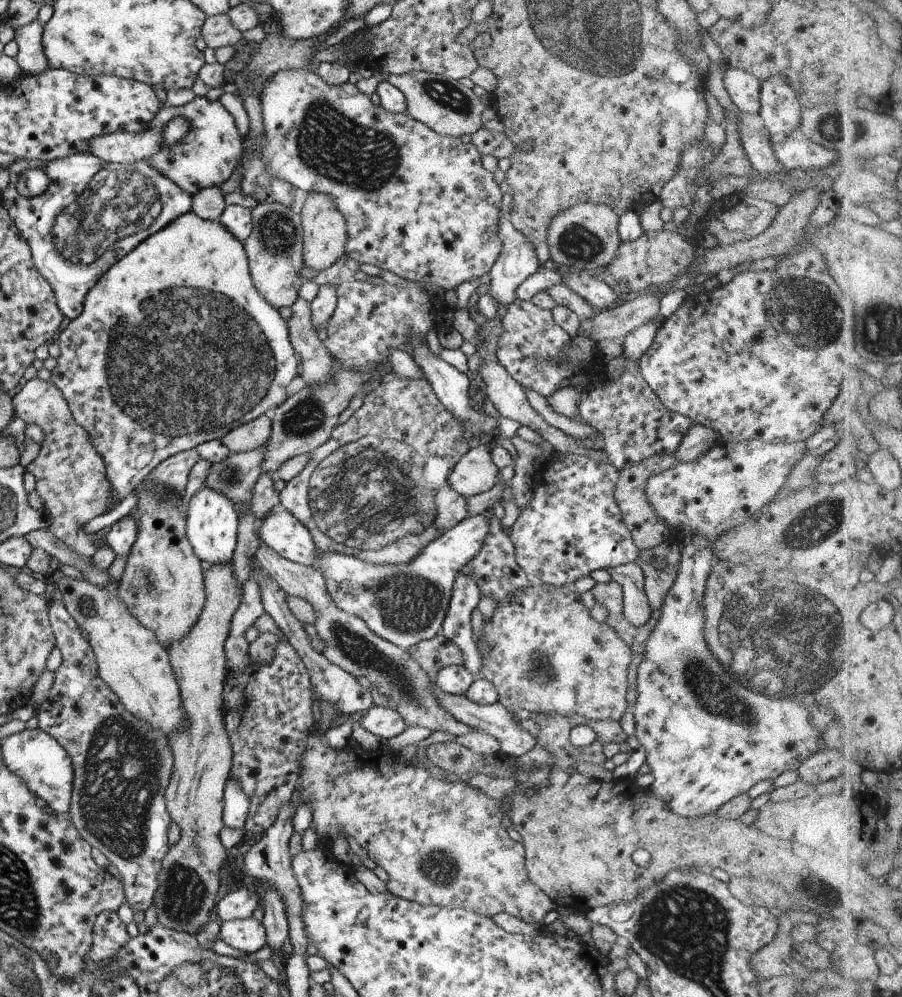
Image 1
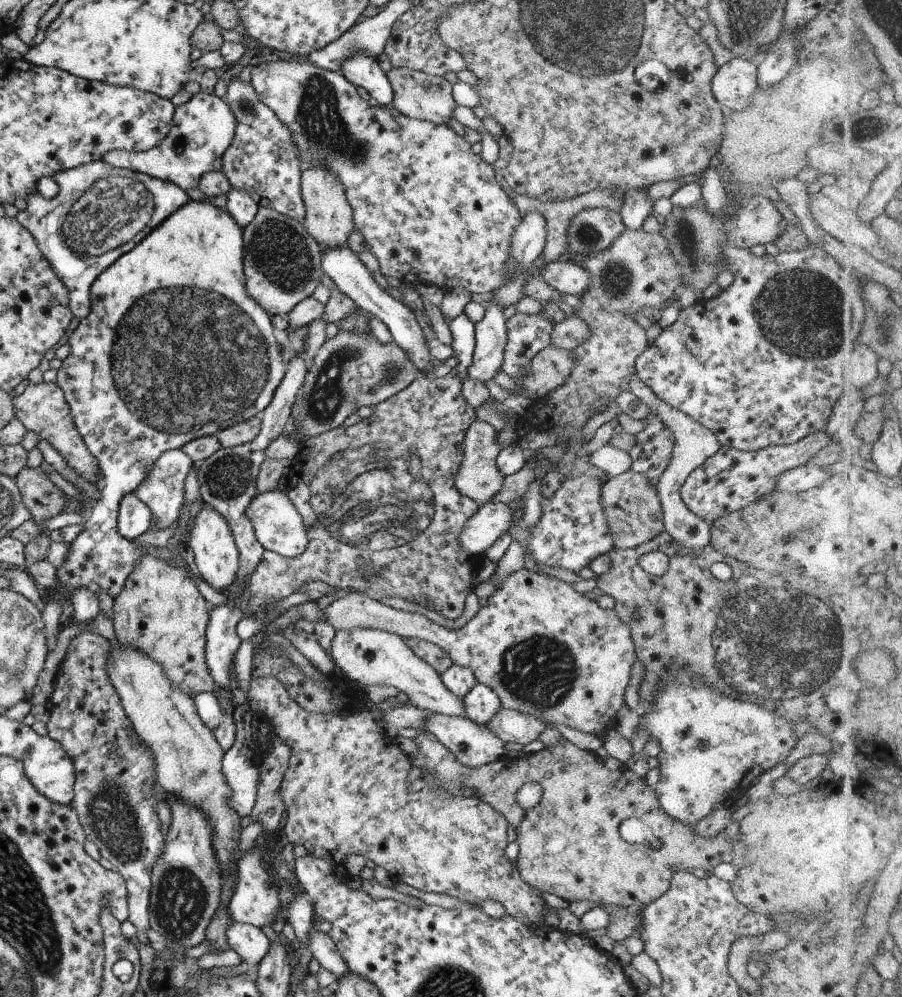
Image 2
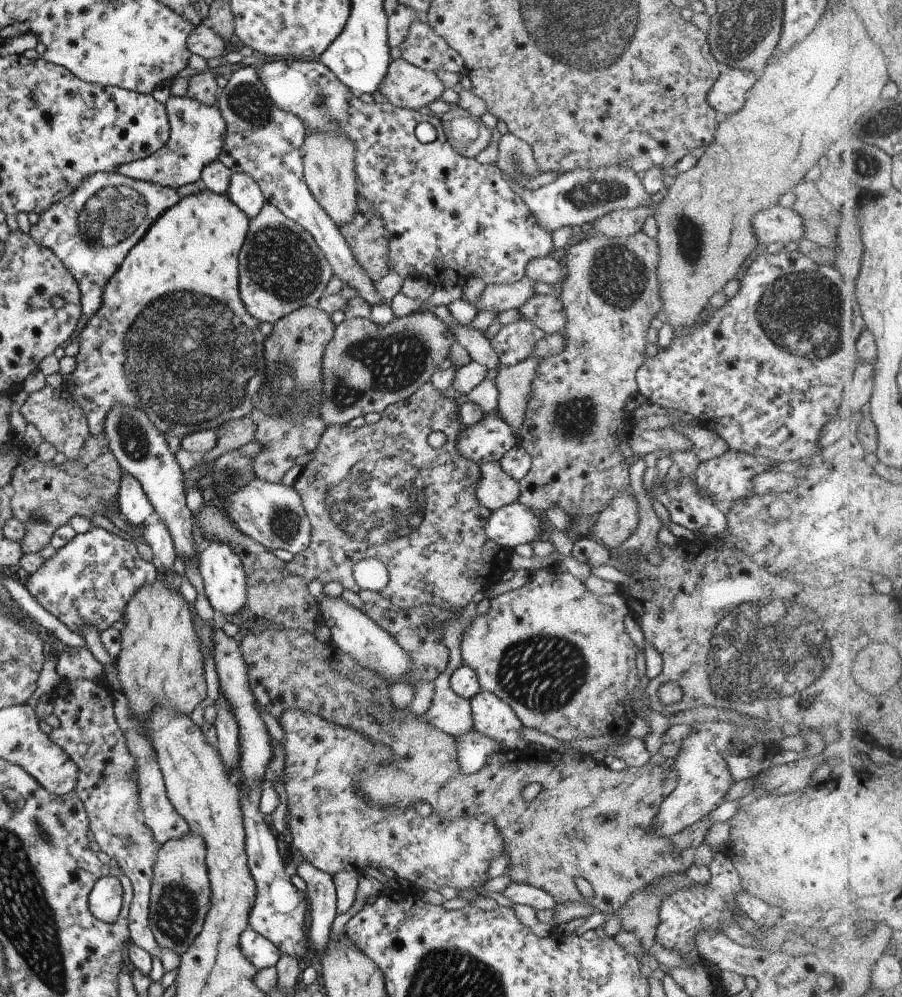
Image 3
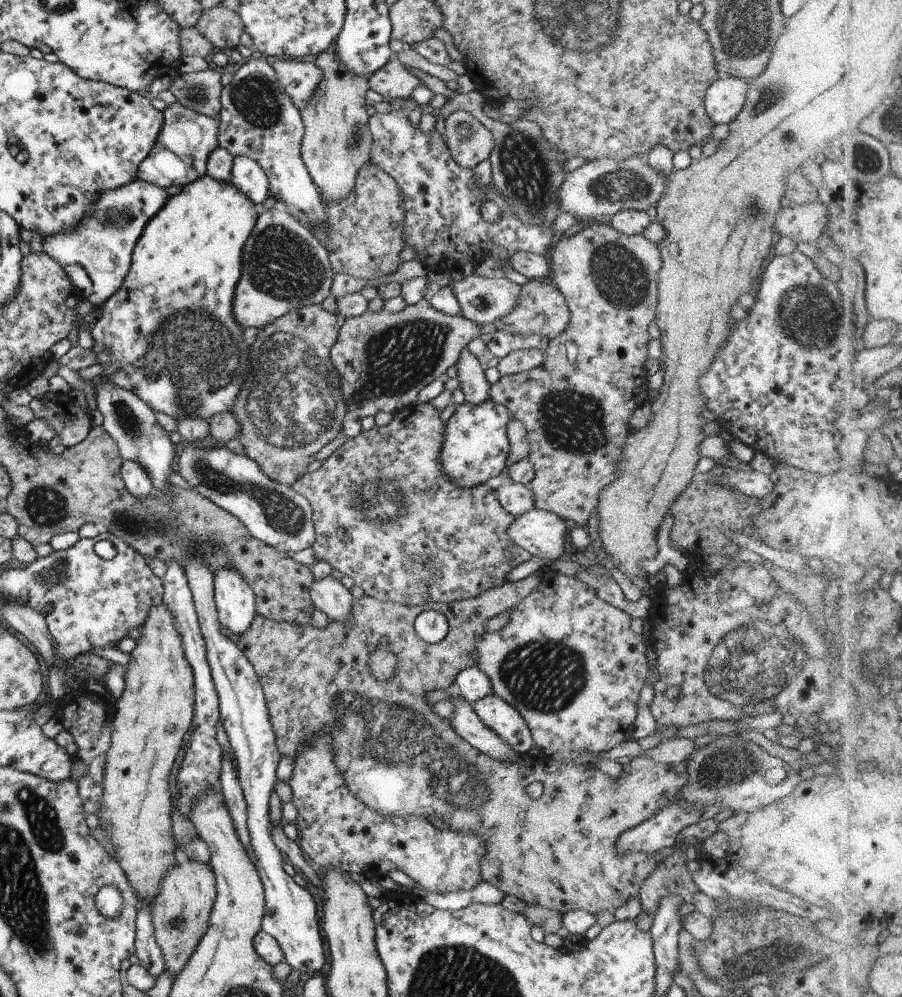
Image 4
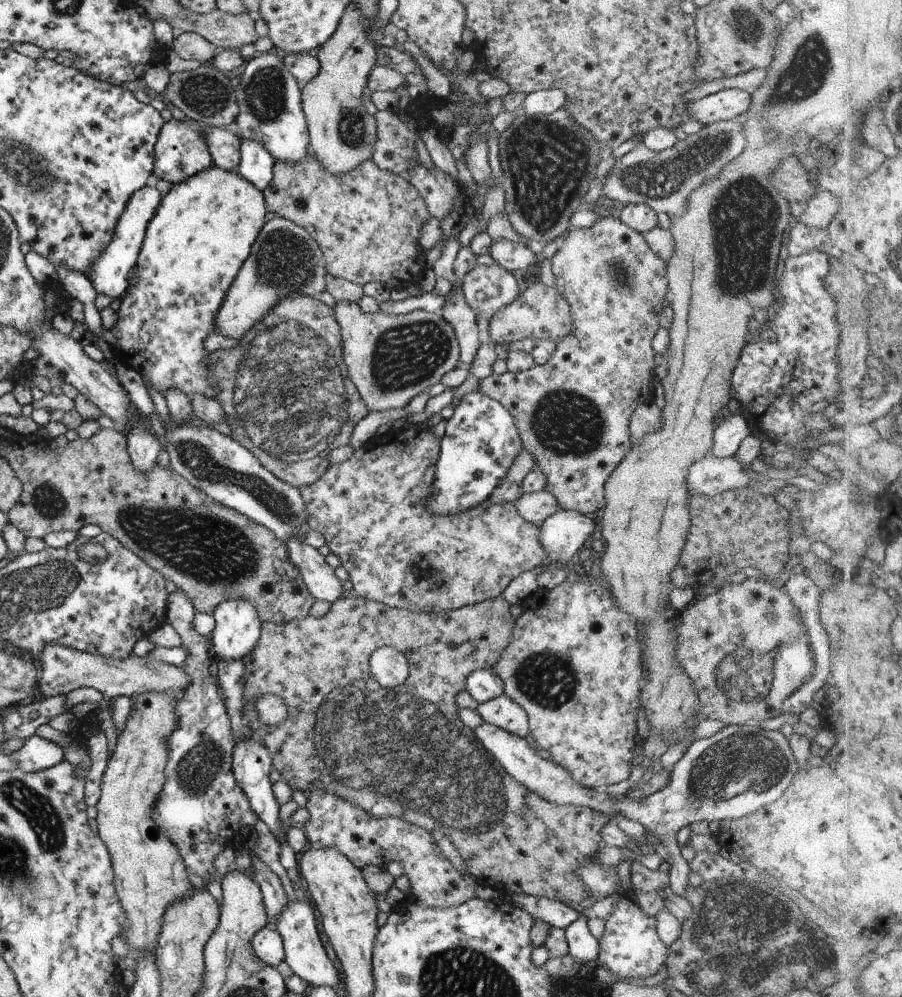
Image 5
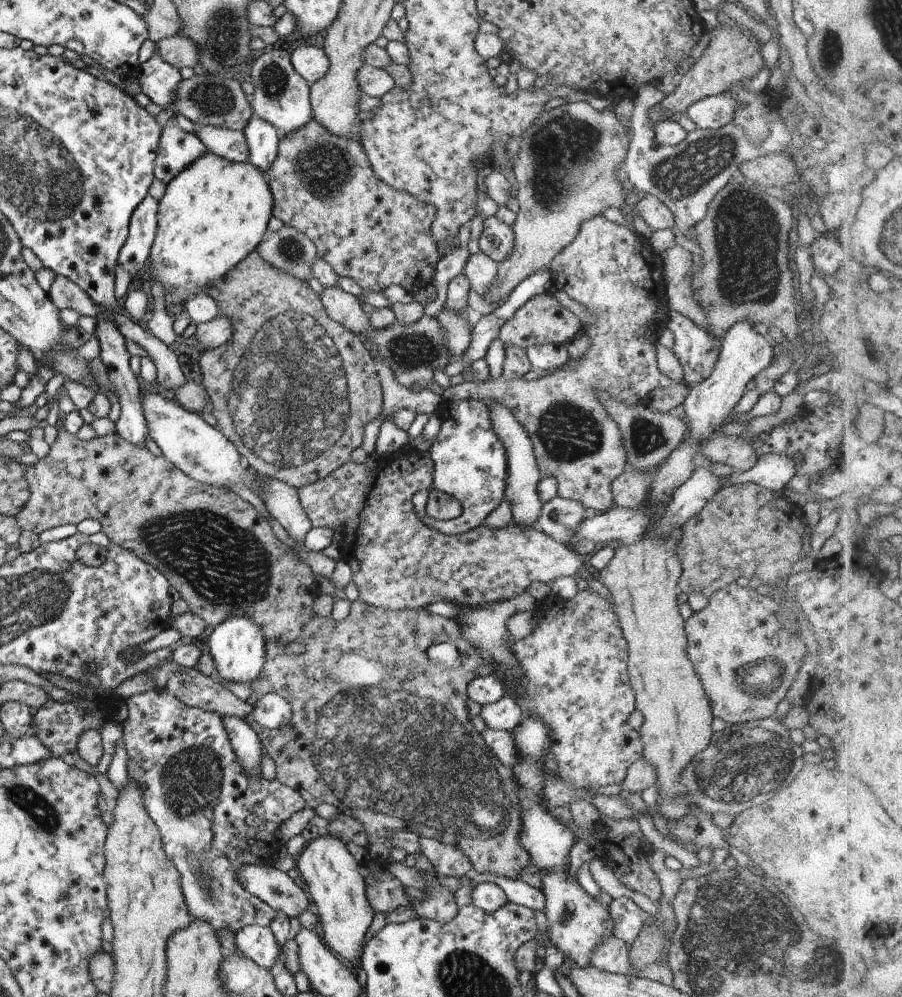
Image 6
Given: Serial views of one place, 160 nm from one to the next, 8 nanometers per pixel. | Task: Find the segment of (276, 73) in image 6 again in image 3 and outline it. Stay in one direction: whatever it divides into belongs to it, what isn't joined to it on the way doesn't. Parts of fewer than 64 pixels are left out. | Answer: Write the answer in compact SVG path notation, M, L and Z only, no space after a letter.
M251 66L239 68L231 74L217 97L216 107L226 126L223 146L216 159L232 173L248 174L257 183L265 202L304 228L317 243L333 275L357 290L358 296L370 306L385 303L377 298L374 282L353 258L338 226L324 213L303 180L300 146L306 134L301 120L272 104Z

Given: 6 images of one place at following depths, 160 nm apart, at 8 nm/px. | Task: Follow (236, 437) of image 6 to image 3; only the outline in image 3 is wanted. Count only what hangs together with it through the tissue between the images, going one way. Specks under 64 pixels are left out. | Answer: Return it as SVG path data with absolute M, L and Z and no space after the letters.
M306 306L275 321L269 336L264 337L264 379L249 414L255 425L253 439L260 446L260 451L250 460L255 477L279 483L297 456L313 451L318 445L327 428L319 412L323 388L321 359L334 328L326 312Z

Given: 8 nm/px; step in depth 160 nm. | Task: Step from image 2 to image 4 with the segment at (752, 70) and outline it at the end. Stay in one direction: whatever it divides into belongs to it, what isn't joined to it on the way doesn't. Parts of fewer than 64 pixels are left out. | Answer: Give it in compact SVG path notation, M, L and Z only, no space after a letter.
M720 76L704 94L704 111L716 124L730 123L741 110L746 99L747 80L740 77Z

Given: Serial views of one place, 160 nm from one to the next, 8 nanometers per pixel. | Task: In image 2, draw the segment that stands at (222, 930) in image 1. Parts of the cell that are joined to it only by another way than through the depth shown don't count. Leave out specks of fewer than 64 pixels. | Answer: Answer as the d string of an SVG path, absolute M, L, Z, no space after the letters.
M232 922L225 931L229 949L233 949L240 958L236 966L219 966L204 969L203 977L206 979L226 979L236 975L255 973L258 964L267 954L270 940L259 928L245 923Z

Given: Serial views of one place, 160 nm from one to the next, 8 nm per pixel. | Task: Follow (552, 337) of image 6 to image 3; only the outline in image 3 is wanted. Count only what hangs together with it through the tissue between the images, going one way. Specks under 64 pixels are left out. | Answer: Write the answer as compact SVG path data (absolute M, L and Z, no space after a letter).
M533 293L518 308L518 316L524 321L531 321L546 335L563 331L566 323L561 301L552 294Z

